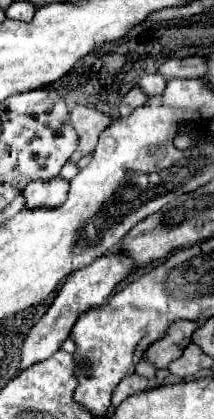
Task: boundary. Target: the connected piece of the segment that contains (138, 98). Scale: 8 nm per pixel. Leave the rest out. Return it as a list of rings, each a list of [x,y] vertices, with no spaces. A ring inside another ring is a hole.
[[[135,86],[135,88],[131,88],[127,94],[125,94],[125,98],[121,100],[121,116],[129,116],[131,112],[135,112],[141,104],[145,104],[147,102],[147,96]]]

